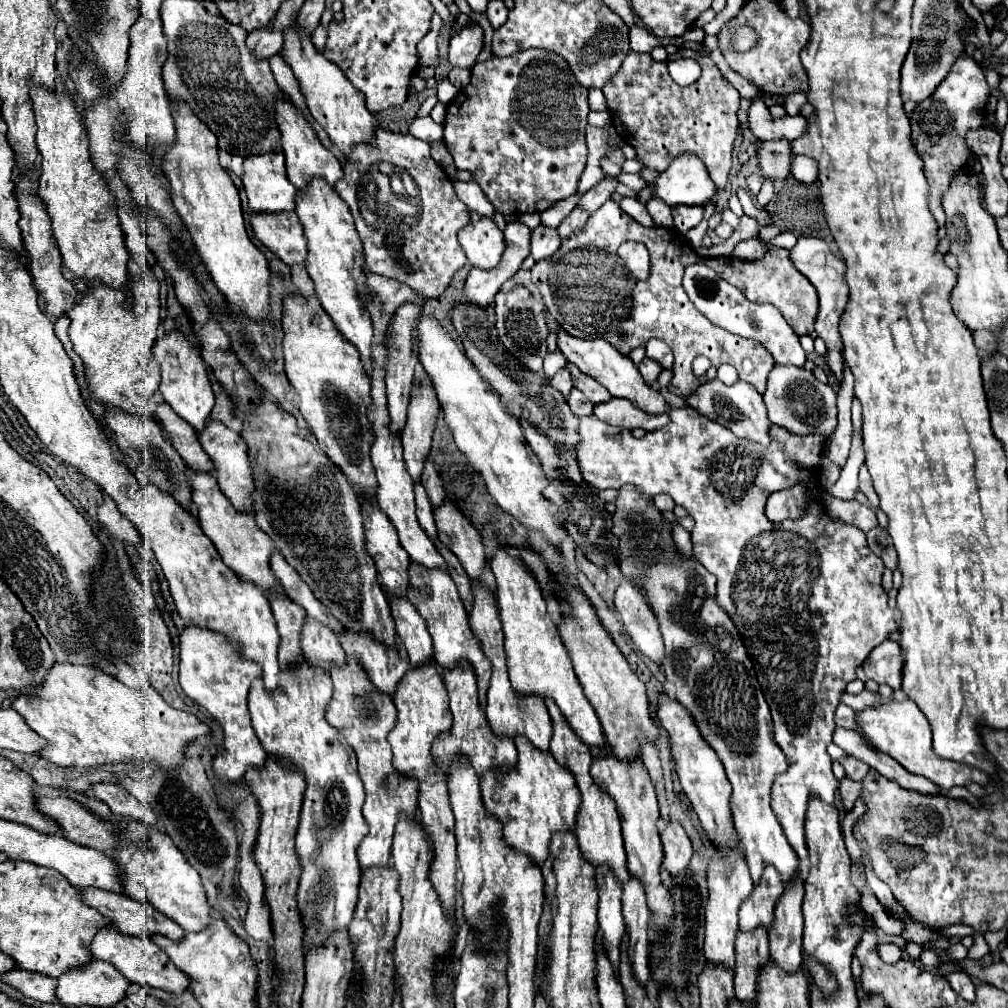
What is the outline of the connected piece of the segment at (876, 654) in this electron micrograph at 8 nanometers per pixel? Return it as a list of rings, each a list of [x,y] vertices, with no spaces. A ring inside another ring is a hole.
[[[893,640],[879,644],[863,662],[863,670],[869,680],[875,680],[877,684],[887,684],[891,690],[899,690],[903,670],[903,654],[899,644]]]

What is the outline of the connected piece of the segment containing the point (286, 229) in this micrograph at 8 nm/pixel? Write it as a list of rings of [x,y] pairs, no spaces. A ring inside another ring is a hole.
[[[295,212],[253,214],[251,228],[255,236],[285,264],[305,262],[307,240]]]

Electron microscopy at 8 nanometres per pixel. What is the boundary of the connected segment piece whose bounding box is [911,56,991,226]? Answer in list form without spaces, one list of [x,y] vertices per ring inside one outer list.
[[[959,56],[949,76],[939,84],[939,90],[935,90],[931,98],[917,104],[915,112],[911,114],[913,144],[927,168],[927,184],[931,198],[929,204],[939,226],[945,226],[945,212],[941,208],[941,198],[949,190],[951,176],[957,170],[967,168],[967,158],[971,156],[971,150],[965,144],[965,134],[971,128],[985,126],[985,106],[989,94],[991,94],[989,84],[985,80],[981,66],[969,56]]]

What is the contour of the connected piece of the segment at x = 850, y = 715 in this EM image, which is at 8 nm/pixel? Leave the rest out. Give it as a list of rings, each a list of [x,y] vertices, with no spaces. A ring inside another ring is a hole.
[[[839,704],[837,706],[837,712],[835,712],[835,724],[839,726],[839,728],[851,728],[851,730],[855,730],[855,732],[859,732],[861,736],[863,736],[863,732],[859,730],[859,726],[857,726],[857,722],[855,722],[855,710],[851,710],[849,706],[845,706],[845,704]]]

